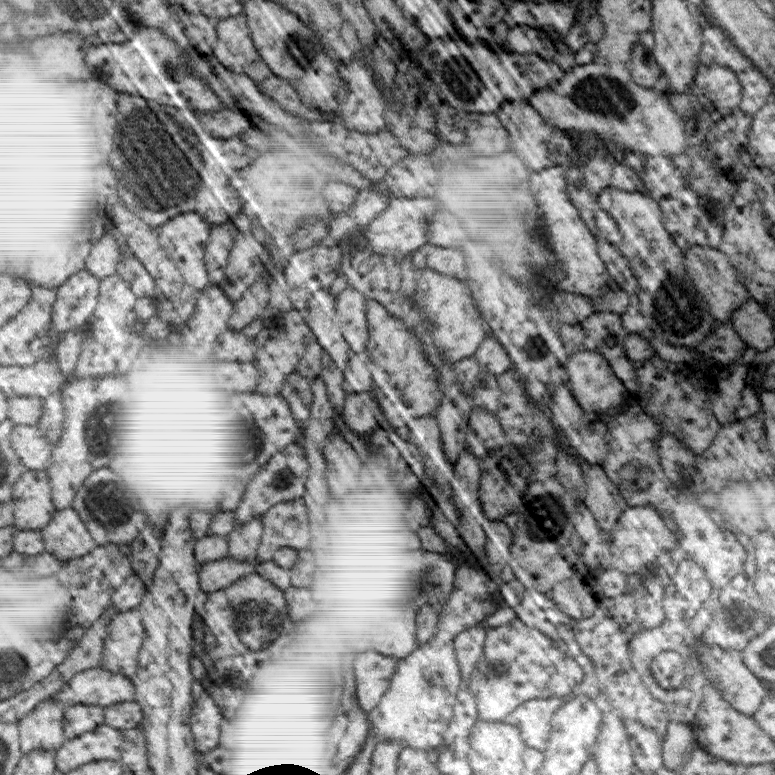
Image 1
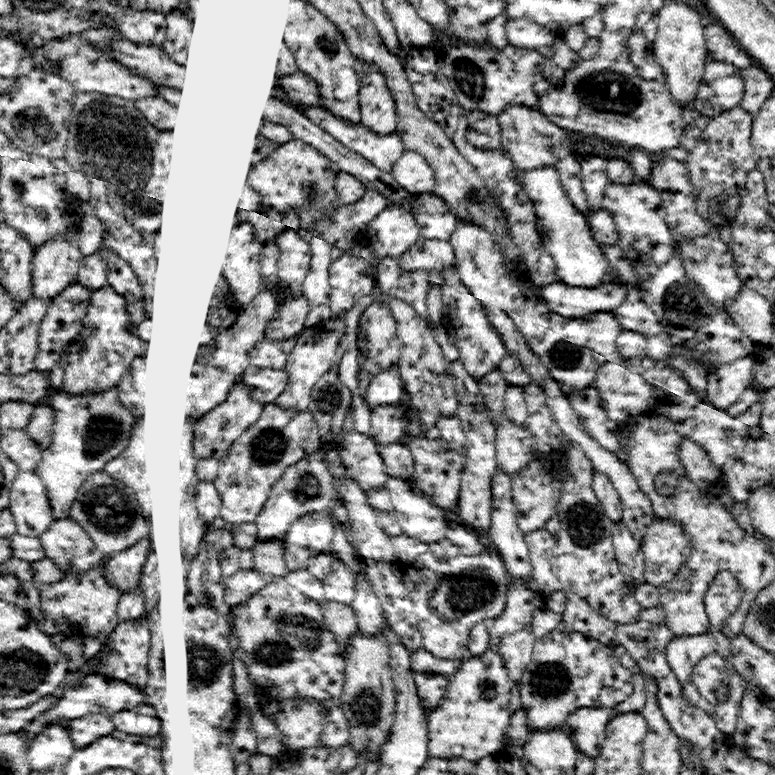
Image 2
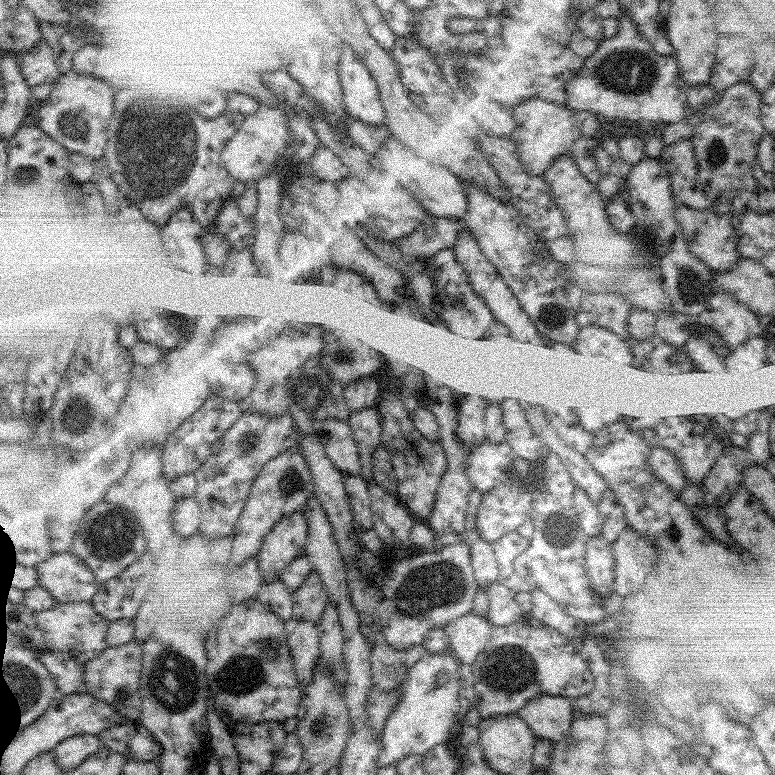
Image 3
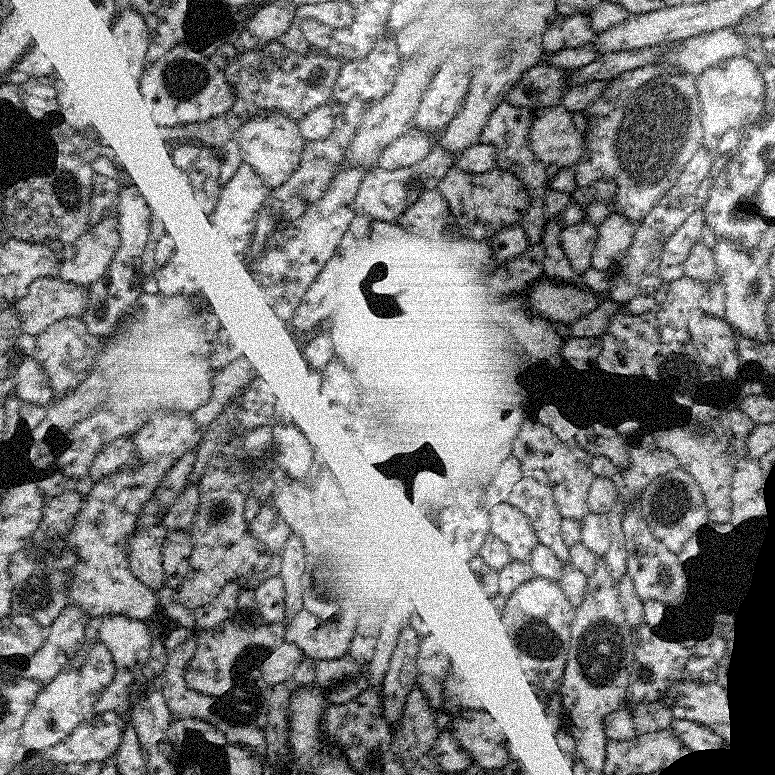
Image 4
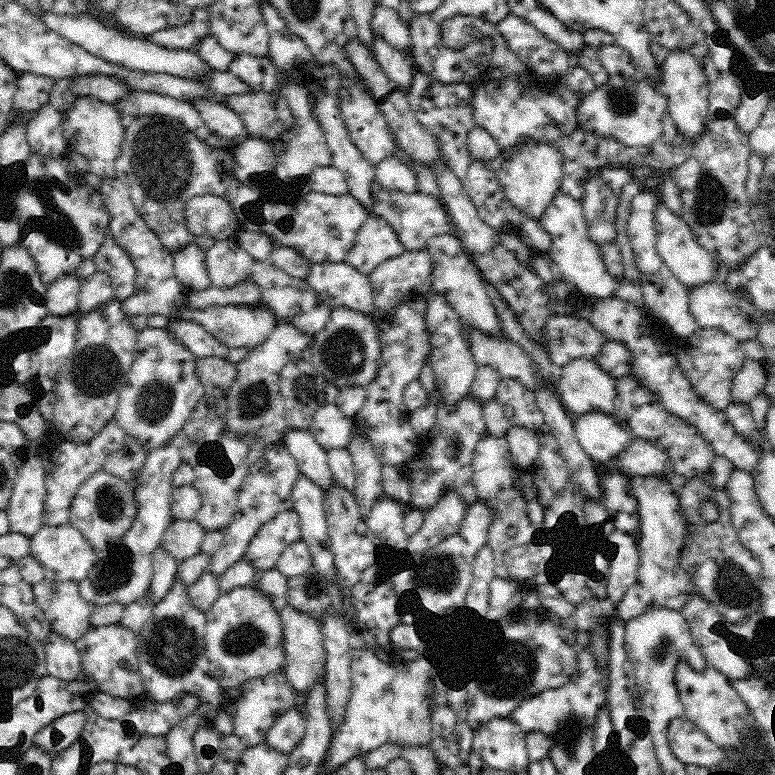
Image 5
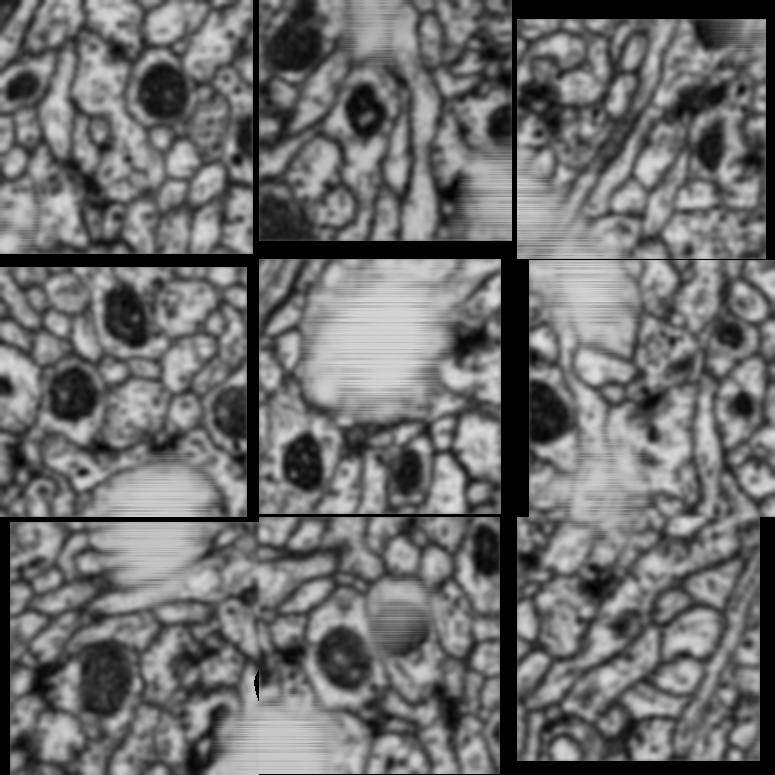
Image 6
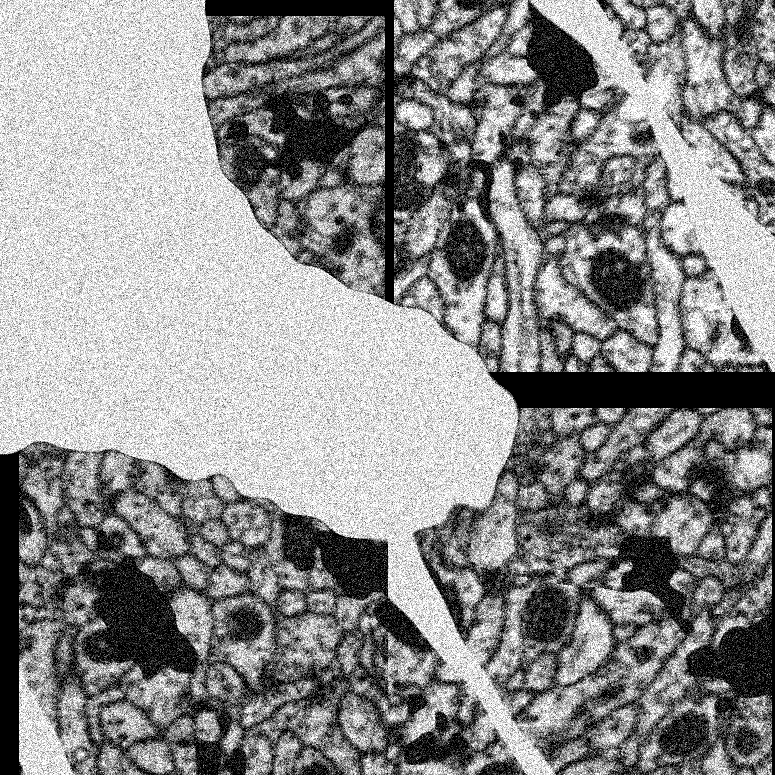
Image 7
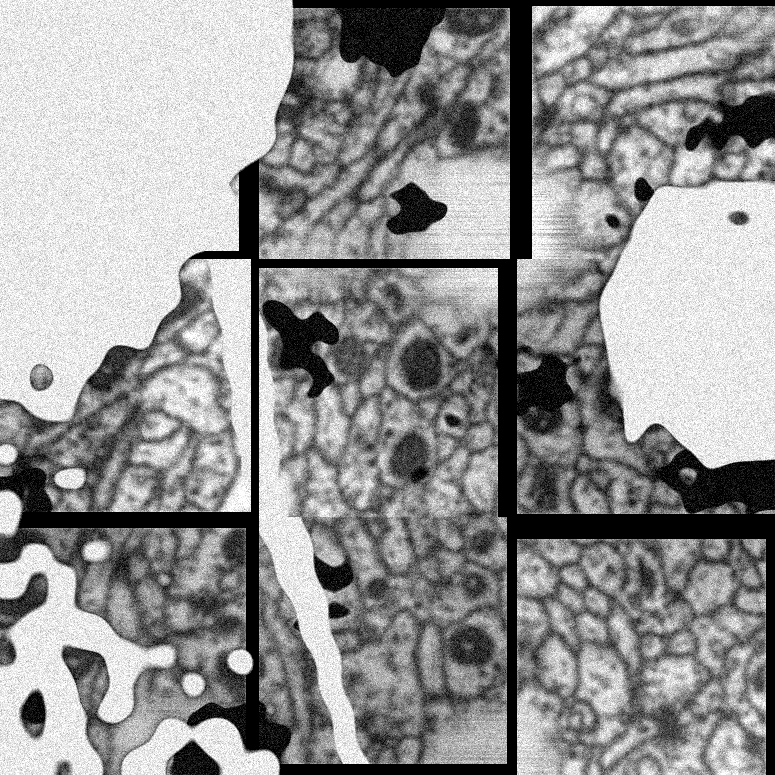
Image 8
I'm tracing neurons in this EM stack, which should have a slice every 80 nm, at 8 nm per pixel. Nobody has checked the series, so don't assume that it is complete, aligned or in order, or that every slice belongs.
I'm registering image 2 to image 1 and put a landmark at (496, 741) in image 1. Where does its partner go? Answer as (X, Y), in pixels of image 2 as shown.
(549, 750)

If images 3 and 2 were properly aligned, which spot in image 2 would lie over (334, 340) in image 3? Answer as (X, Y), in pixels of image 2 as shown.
(361, 341)

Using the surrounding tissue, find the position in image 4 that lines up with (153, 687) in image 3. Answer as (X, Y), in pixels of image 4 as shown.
(619, 664)

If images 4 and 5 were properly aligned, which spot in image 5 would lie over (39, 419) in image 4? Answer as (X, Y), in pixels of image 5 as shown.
(730, 418)

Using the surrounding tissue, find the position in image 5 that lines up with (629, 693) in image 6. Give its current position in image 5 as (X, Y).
(647, 449)

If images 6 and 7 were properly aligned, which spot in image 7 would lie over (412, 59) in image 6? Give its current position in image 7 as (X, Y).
(510, 205)

